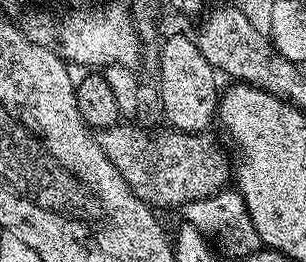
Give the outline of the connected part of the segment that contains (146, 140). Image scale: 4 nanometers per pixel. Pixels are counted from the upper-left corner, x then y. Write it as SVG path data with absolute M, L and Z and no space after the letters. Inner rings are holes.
M118 122L98 131L98 144L123 175L134 194L155 210L184 208L193 201L217 195L231 178L231 160L209 136L210 133L179 132L177 129L153 136L131 122Z

